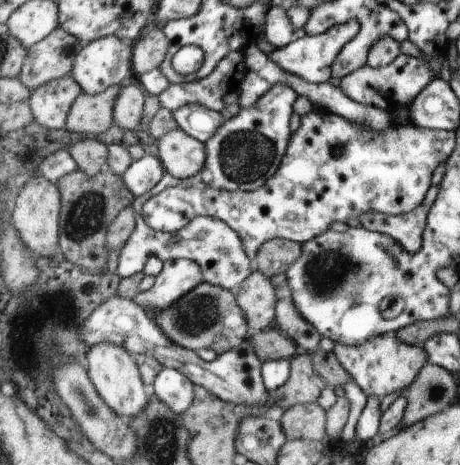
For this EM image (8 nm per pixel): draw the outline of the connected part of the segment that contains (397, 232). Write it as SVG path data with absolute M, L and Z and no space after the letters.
M437 186L429 188L424 200L408 213L384 215L373 211L360 215L358 220L368 231L389 235L409 253L417 252L422 247L422 234L428 210L434 203L437 189Z

